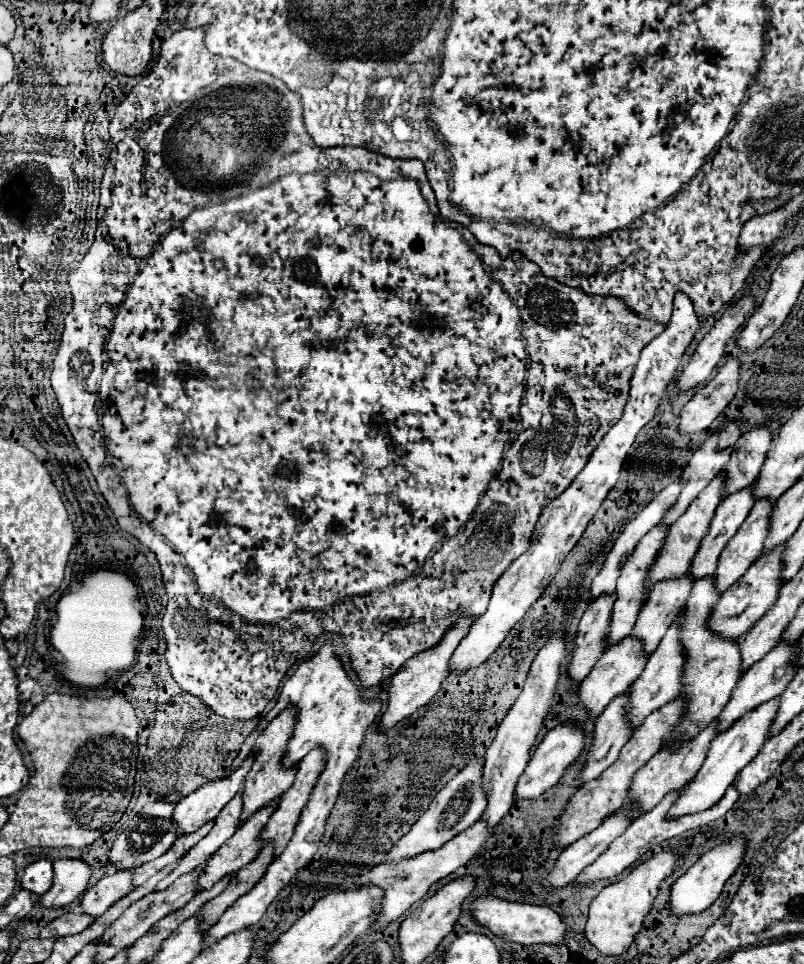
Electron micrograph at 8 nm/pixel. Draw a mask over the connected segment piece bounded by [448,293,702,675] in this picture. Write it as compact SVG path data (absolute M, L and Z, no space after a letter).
M676 293L674 313L672 313L670 323L666 325L664 333L660 333L654 341L650 341L642 349L640 361L632 371L630 393L628 393L628 401L624 407L624 415L604 435L600 445L592 451L586 467L576 475L576 479L570 483L570 487L562 495L558 495L554 501L550 501L550 505L546 505L542 509L538 523L534 527L532 539L530 539L530 549L524 555L520 555L494 583L488 611L484 615L480 615L470 625L466 637L460 641L454 655L450 657L450 665L448 665L450 675L462 675L462 673L482 665L500 647L500 643L506 639L510 629L526 615L530 605L544 593L544 589L548 587L552 577L558 573L564 557L578 543L588 521L596 515L596 511L600 509L608 491L616 485L620 471L624 467L624 461L626 461L626 453L634 443L634 437L654 417L656 407L660 405L662 395L664 395L666 387L670 385L670 381L672 381L672 377L682 361L682 355L684 355L686 347L690 345L694 333L700 329L700 325L702 325L702 321L698 321L696 311L692 307L692 301L688 301L688 297L684 293Z

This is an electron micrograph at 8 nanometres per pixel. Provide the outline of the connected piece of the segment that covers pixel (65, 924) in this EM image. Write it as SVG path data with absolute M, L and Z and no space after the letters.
M66 913L60 919L54 919L40 931L40 939L48 937L66 937L76 935L92 925L92 917L84 917L84 913Z

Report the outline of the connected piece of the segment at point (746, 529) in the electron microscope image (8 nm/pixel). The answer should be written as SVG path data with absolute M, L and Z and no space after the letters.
M756 501L750 515L738 529L736 537L728 541L724 551L720 553L718 567L712 575L716 583L716 591L724 593L728 585L738 581L738 577L756 561L760 549L764 547L764 537L768 535L768 513L772 511L770 501Z

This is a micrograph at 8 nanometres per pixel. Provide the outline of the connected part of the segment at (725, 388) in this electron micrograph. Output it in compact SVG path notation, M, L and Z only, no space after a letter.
M736 359L726 361L712 381L698 389L692 399L680 411L680 433L696 433L710 427L710 423L724 411L738 391L740 363Z

